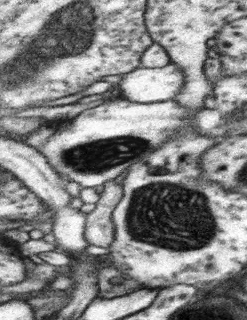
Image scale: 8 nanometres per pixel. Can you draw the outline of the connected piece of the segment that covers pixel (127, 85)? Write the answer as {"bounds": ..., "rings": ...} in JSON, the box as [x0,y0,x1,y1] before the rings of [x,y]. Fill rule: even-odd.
{"bounds":[120,62,186,104],"rings":[[[172,62],[162,68],[140,67],[120,79],[121,97],[142,104],[175,100],[186,85],[186,73]]]}

